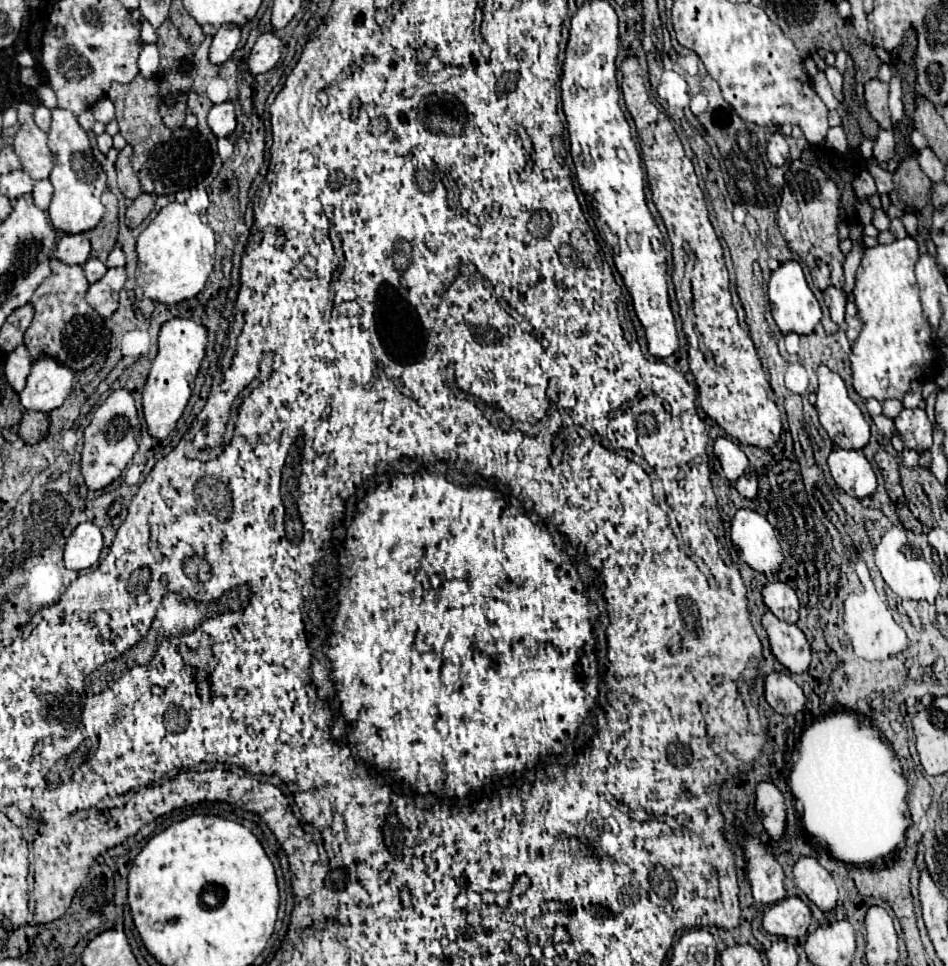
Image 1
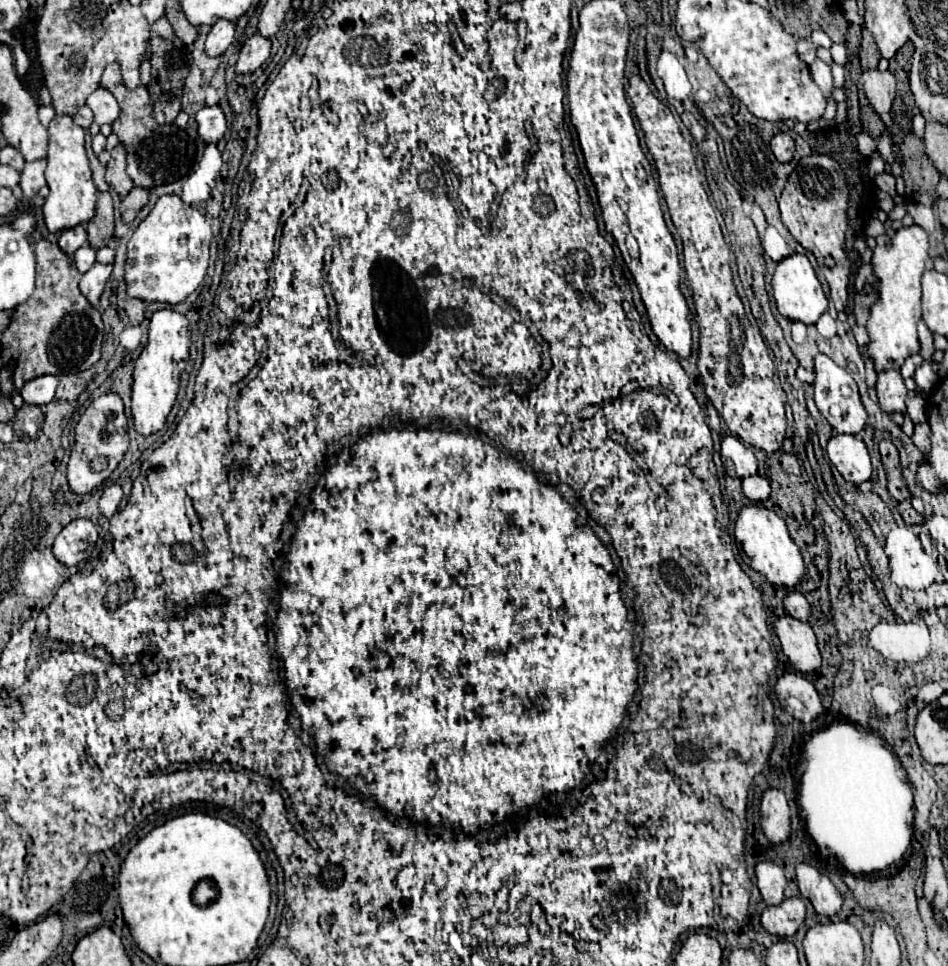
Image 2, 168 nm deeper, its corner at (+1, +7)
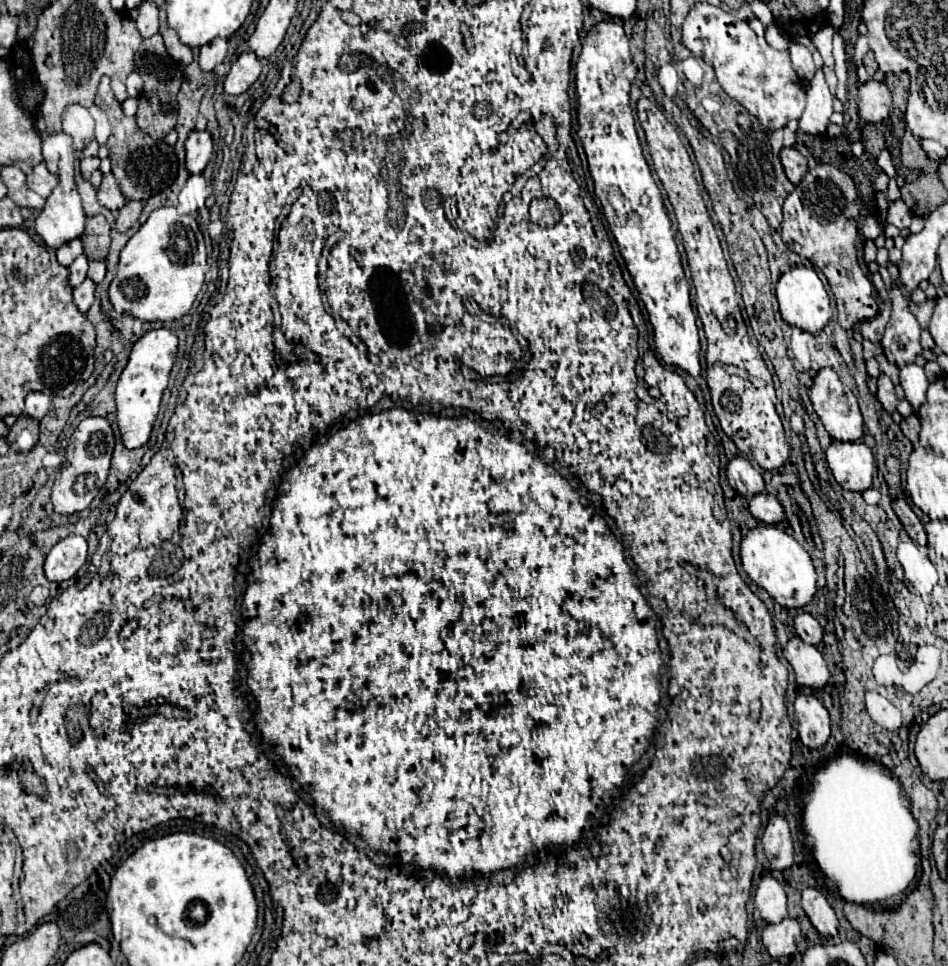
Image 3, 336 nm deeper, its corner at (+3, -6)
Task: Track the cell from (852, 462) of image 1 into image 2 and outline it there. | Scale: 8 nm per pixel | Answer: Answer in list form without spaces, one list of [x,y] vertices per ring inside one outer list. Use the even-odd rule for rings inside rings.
[[[833,435],[827,443],[827,455],[845,481],[861,485],[871,479],[871,459],[861,437]]]

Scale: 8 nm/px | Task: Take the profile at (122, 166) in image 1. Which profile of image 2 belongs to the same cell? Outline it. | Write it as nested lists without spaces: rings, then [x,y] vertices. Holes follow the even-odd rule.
[[[119,143],[119,145],[111,151],[111,161],[107,163],[107,175],[105,175],[107,183],[109,183],[121,197],[125,197],[125,195],[133,189],[133,181],[131,181],[131,177],[129,177],[127,171],[125,171],[125,157],[127,157],[125,147]]]

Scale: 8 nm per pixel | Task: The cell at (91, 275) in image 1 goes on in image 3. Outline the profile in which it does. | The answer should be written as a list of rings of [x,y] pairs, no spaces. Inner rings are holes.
[[[81,254],[69,266],[69,284],[75,288],[75,286],[79,286],[85,280],[85,276],[87,276],[87,258]]]

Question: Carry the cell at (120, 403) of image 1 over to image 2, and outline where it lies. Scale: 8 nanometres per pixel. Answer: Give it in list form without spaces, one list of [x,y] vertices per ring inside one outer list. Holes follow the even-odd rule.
[[[105,393],[91,401],[91,405],[81,415],[75,427],[75,445],[71,449],[71,459],[67,465],[67,479],[71,491],[83,495],[99,487],[121,463],[127,447],[129,447],[129,433],[127,433],[127,415],[123,407],[123,399],[119,393]]]

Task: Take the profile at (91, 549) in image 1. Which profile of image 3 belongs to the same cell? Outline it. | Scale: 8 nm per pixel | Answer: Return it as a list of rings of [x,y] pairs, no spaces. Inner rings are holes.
[[[67,536],[51,548],[45,558],[45,576],[51,582],[63,582],[77,574],[87,560],[87,542],[83,536]]]

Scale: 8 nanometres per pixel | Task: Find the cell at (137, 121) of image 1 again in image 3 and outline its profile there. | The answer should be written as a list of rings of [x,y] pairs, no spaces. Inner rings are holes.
[[[101,78],[97,94],[95,94],[95,106],[99,106],[111,122],[111,136],[107,140],[107,150],[109,150],[109,160],[111,160],[111,172],[123,192],[125,198],[129,200],[141,200],[145,202],[147,198],[163,192],[167,186],[171,186],[171,182],[175,180],[175,172],[169,170],[177,170],[177,158],[173,152],[173,146],[161,142],[161,140],[153,140],[151,136],[143,134],[137,128],[135,116],[127,118],[121,112],[119,102],[115,100],[111,86],[109,86],[109,78]]]

